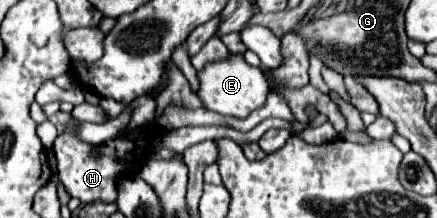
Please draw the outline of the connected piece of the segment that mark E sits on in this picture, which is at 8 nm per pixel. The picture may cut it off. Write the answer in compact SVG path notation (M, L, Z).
M229 55L223 61L213 61L207 63L199 73L199 99L203 103L205 109L221 113L221 115L231 115L231 117L247 117L253 109L261 107L267 99L269 83L263 77L263 71L259 67L251 67L249 63L245 63L243 55Z

